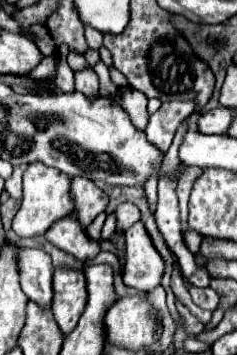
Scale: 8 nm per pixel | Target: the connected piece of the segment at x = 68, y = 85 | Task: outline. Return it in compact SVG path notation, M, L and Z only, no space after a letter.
M65 44L60 46L58 69L56 69L56 77L54 83L60 87L60 91L68 93L74 91L74 73L66 63L66 55L68 54L68 47Z

